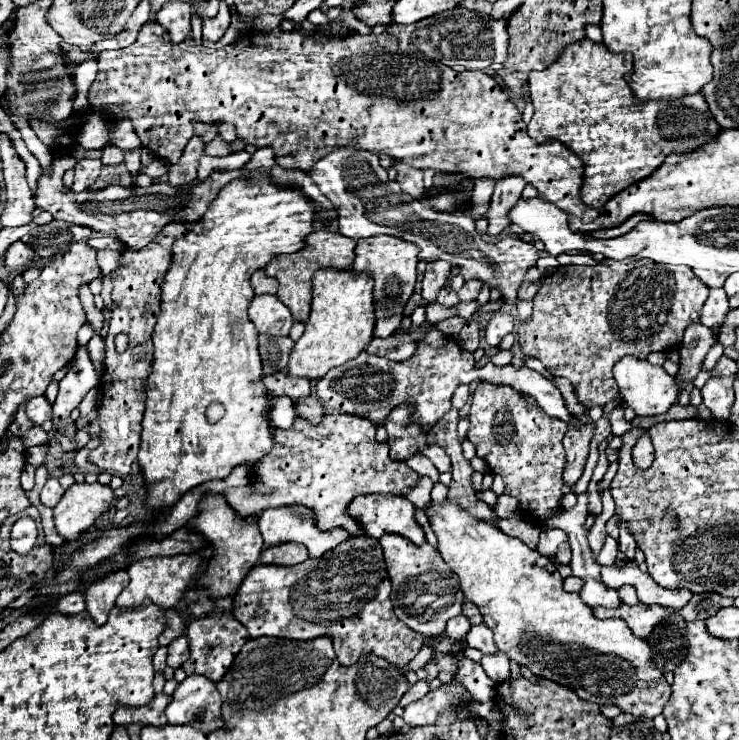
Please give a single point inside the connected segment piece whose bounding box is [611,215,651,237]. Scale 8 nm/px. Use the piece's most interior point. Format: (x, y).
(632, 221)

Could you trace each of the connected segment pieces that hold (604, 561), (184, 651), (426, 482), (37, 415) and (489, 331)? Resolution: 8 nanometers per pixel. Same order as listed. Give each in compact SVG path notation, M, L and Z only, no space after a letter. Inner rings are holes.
M607 537L599 557L597 557L597 563L599 565L613 565L615 563L615 557L617 557L617 541L613 537Z
M185 635L179 637L179 639L175 639L167 649L169 649L167 665L173 667L173 669L179 669L187 661L187 657L189 657L189 641L187 641Z
M421 477L419 479L419 484L410 490L406 497L409 499L416 507L425 511L426 506L431 504L431 490L433 488L433 482L429 477Z
M41 395L41 397L33 397L27 403L27 417L35 423L35 425L43 425L49 417L51 417L51 405L49 401Z
M497 311L493 313L493 317L489 319L487 327L485 327L485 341L491 347L497 347L501 343L501 339L513 331L513 317L505 311Z

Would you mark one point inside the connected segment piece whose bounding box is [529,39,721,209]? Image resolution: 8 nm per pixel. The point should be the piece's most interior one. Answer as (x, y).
(582, 100)

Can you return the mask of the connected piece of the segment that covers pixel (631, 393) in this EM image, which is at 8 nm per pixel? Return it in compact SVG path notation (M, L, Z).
M623 357L615 369L615 381L621 389L621 397L625 399L627 407L631 407L637 415L641 417L647 417L647 415L661 415L661 413L667 413L667 409L675 403L675 397L677 397L677 385L675 385L675 379L659 365L651 365L649 361L643 361L643 359L637 359L637 357Z

